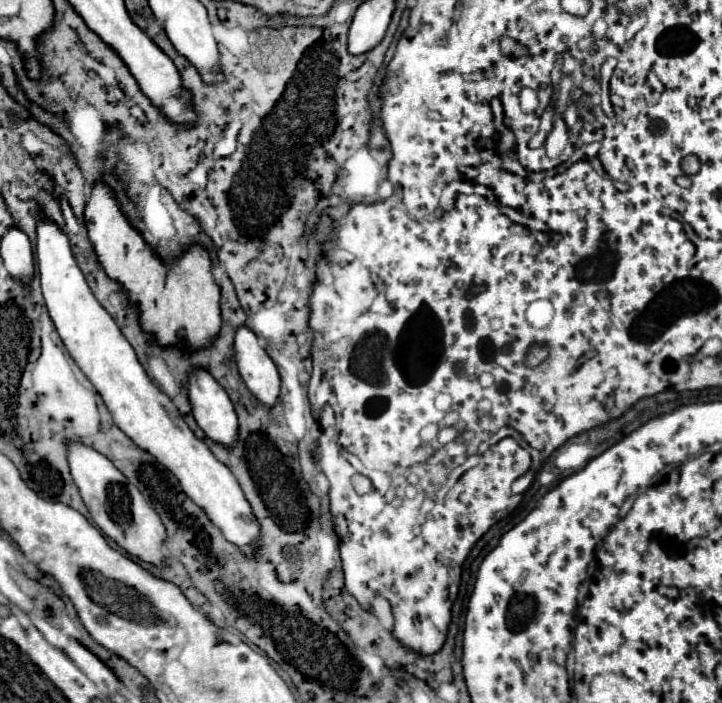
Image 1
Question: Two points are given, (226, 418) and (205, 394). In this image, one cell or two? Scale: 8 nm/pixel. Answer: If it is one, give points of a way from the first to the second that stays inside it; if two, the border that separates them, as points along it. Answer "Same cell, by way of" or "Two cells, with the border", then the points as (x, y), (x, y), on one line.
Same cell, by way of (215, 408)

